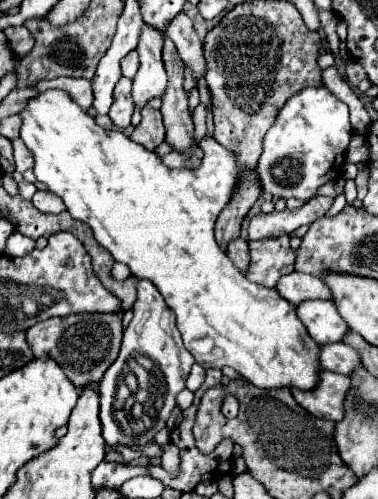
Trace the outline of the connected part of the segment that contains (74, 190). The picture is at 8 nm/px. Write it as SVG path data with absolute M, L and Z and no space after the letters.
M51 89L51 91L45 91L41 93L39 97L31 99L27 103L27 107L23 109L23 127L21 127L21 139L23 143L27 145L27 149L33 153L33 159L35 159L35 177L37 181L45 183L49 187L49 191L53 191L55 195L59 195L63 199L63 203L67 205L67 211L71 213L71 217L87 223L93 231L93 237L95 241L105 247L115 261L119 263L127 263L131 273L137 277L137 279L147 279L151 281L159 293L163 295L165 303L175 311L177 315L177 329L181 331L181 337L183 337L183 343L185 343L185 349L195 357L195 361L201 365L201 367L233 367L235 371L239 371L241 377L245 377L249 383L253 383L255 387L261 387L261 389L301 389L301 391L313 391L319 383L319 373L321 373L321 363L319 363L319 343L315 343L311 339L311 335L307 333L305 325L301 323L301 319L297 317L297 307L291 305L289 301L285 301L275 289L269 289L265 285L259 285L259 283L251 283L249 279L245 279L245 275L233 265L233 261L227 257L227 253L217 245L215 237L213 237L213 225L215 225L215 219L219 215L219 211L223 209L223 205L227 205L227 201L231 199L231 193L237 185L237 179L239 179L239 165L235 161L235 155L231 155L227 149L223 149L213 137L205 137L201 141L201 149L205 151L205 157L203 157L203 163L199 169L195 171L187 171L187 169L169 169L161 163L161 157L155 155L153 151L147 151L143 149L143 145L137 145L135 141L131 141L123 131L117 131L117 129L103 129L99 127L93 117L89 117L83 109L79 109L75 105L73 99L69 99L69 95L65 91L59 91L59 89Z

